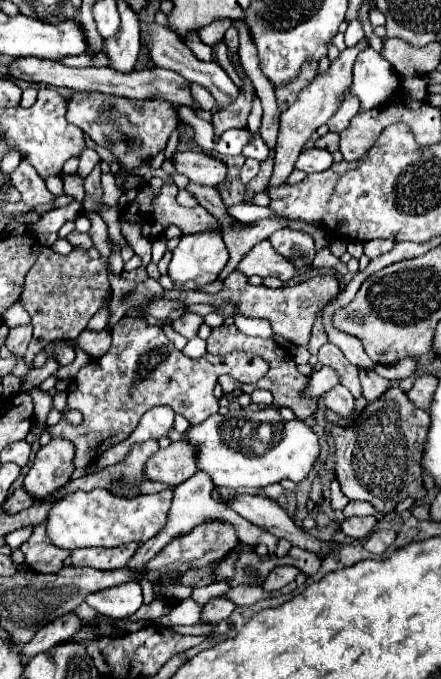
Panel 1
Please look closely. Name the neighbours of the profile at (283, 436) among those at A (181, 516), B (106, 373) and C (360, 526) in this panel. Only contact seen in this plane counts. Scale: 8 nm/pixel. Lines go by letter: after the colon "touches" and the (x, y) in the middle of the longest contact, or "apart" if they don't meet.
A: touches (208, 475)
B: touches (205, 419)
C: apart

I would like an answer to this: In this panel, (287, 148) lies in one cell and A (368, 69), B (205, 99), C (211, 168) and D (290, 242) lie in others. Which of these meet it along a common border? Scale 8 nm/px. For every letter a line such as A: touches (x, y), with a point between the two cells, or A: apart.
A: touches (353, 64)
B: apart
C: apart
D: apart

